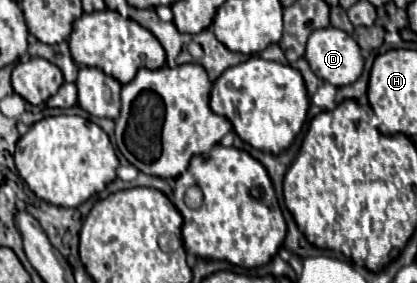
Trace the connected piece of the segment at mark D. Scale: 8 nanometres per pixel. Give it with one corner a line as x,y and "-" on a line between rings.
328,26
328,28
320,28
320,30
314,30
308,38
308,44
306,44
306,54
304,58
308,60
312,72
320,78
320,80
326,80
330,82
332,86
340,88
340,86
348,86
352,82
356,82
362,74
362,68
364,68
364,60
362,60
362,54
360,54
360,46
356,44
356,40
352,36
348,36
346,32
334,28
334,26

